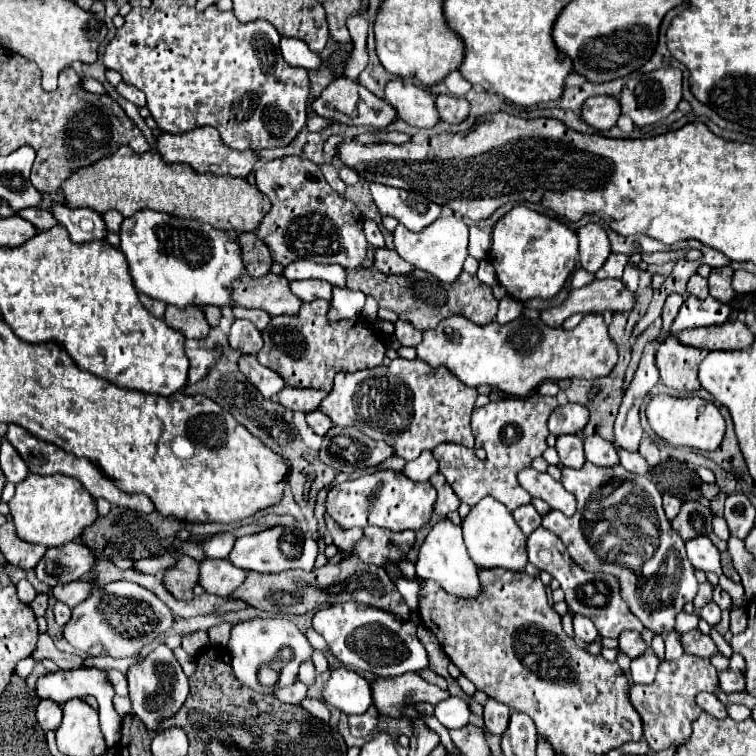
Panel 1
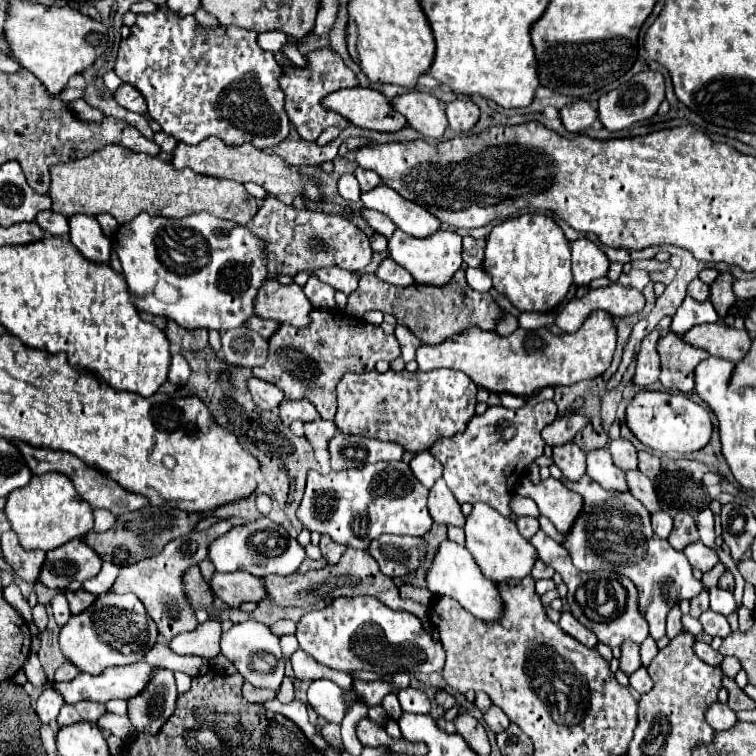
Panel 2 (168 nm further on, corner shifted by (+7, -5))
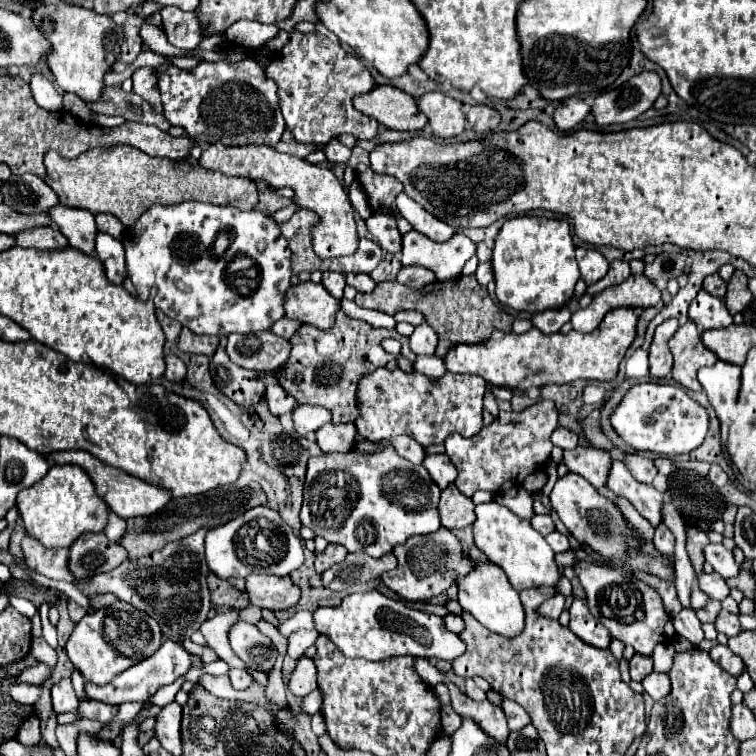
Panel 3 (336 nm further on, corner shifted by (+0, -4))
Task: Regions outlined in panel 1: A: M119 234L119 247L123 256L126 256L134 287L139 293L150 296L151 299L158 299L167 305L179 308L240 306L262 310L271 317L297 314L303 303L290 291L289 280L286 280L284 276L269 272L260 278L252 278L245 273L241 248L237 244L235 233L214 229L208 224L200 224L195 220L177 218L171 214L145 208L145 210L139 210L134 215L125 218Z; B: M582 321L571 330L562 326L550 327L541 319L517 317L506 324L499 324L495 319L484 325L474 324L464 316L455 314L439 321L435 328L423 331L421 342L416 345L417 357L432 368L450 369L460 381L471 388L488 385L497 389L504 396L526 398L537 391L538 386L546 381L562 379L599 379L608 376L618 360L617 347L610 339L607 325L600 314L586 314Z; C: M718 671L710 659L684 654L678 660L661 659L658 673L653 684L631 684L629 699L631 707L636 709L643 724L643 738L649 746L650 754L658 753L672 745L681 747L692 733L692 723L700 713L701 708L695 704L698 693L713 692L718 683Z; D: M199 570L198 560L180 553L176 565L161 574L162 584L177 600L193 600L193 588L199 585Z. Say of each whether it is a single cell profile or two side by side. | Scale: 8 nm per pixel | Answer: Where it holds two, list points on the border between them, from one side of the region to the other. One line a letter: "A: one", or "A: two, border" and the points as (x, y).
A: two, border (245, 273), (232, 283), (230, 292), (232, 305)
B: one
C: one
D: one

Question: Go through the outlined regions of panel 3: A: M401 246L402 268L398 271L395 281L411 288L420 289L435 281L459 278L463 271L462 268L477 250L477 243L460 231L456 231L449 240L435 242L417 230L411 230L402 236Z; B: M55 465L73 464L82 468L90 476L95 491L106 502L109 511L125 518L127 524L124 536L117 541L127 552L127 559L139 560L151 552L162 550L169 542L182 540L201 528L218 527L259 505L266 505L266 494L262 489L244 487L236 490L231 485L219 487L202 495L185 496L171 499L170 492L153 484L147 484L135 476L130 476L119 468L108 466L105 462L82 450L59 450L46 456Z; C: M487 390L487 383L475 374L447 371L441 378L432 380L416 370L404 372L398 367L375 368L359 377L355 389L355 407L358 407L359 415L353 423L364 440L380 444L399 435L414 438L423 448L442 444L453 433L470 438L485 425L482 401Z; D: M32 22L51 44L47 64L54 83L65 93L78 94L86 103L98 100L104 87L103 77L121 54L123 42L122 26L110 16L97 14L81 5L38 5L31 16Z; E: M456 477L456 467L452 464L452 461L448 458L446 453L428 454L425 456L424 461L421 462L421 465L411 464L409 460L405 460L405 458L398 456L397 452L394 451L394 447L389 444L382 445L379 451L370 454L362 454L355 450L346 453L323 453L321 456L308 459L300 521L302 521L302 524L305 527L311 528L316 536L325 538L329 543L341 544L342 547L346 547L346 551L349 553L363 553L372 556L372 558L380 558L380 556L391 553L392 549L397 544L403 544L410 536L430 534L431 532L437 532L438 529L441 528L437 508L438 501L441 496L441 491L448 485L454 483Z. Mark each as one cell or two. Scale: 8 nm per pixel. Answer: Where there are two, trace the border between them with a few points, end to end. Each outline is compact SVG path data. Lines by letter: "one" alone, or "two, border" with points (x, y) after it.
A: two, border (402, 265), (418, 264), (427, 267), (435, 275), (436, 280)
B: two, border (171, 499), (150, 515), (140, 515), (125, 519)
C: one
D: one
E: two, border (421, 465), (431, 477), (441, 490)

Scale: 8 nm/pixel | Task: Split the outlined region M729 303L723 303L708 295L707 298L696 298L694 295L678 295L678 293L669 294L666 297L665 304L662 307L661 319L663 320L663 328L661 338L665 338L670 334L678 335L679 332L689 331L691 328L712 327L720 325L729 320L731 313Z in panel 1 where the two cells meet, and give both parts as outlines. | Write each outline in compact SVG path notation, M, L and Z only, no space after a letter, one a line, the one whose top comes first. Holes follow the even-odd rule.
M678 293L669 294L666 297L665 304L662 307L661 319L663 320L663 328L661 331L661 338L665 338L671 334L670 327L674 323L676 315L678 314L685 296L678 295Z
M686 295L674 323L671 324L671 334L689 331L691 328L712 327L729 320L731 313L729 303L723 303L708 295L707 298L696 298Z

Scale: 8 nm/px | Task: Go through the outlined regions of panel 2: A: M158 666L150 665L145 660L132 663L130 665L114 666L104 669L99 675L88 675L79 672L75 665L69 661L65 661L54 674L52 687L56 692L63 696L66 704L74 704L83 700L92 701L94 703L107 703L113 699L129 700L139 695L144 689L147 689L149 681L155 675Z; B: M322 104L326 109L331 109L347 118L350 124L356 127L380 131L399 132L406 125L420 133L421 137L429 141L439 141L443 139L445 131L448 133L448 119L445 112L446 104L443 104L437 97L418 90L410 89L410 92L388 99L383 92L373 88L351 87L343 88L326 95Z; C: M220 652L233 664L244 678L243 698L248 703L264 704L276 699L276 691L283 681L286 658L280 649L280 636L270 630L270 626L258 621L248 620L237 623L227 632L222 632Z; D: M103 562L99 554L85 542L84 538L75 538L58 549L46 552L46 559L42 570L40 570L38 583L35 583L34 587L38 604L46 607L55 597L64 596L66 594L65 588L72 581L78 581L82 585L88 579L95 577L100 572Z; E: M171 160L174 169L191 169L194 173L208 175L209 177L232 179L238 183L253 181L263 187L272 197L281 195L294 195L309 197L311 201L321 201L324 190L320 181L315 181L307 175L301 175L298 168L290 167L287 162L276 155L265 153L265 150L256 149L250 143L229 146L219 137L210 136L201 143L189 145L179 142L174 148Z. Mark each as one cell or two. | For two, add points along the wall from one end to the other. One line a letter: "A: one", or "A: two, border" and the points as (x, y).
A: two, border (79, 672), (71, 680), (53, 682)
B: two, border (392, 100), (392, 106), (406, 119), (407, 124)
C: two, border (244, 682), (248, 681), (255, 686), (276, 690)
D: two, border (38, 582), (51, 588), (64, 588)
E: one

